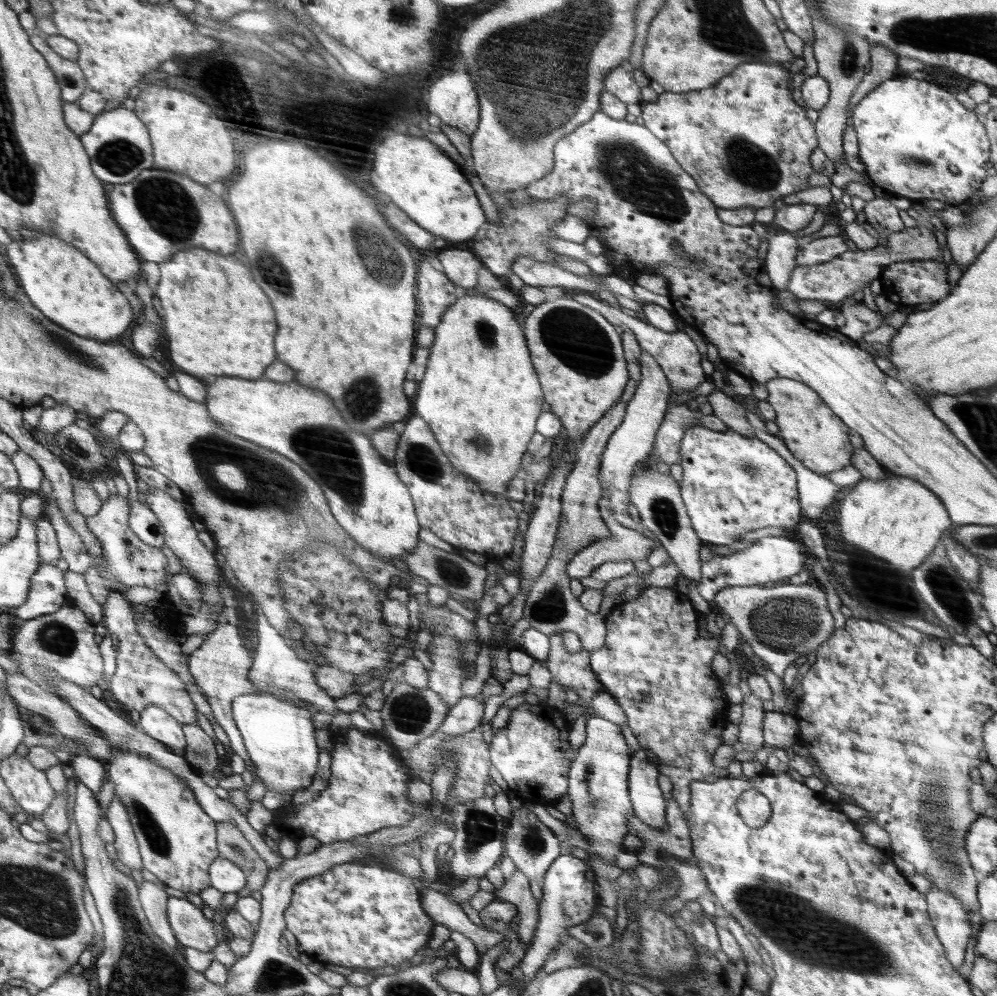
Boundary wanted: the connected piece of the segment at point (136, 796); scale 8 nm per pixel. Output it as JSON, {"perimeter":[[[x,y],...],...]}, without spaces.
{"perimeter":[[[128,748],[116,752],[115,758],[108,762],[108,772],[109,782],[116,785],[115,795],[121,796],[122,802],[130,811],[145,868],[162,883],[184,893],[200,895],[202,890],[212,887],[211,869],[214,862],[222,856],[219,847],[220,823],[206,812],[189,782],[176,774],[176,771]]]}

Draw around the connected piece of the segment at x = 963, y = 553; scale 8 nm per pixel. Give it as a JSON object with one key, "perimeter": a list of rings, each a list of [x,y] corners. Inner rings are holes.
{"perimeter":[[[950,533],[941,537],[941,543],[944,545],[951,563],[957,568],[958,574],[977,593],[977,584],[979,581],[979,562],[977,558],[973,554],[970,554],[965,546],[956,542]]]}

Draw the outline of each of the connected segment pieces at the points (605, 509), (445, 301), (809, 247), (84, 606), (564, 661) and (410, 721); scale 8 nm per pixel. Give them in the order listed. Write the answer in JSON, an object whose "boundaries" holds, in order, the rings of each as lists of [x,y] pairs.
{"boundaries":[[[[606,495],[602,496],[599,500],[599,509],[604,524],[610,529],[611,537],[605,538],[604,540],[594,541],[570,559],[570,562],[566,565],[566,572],[570,579],[581,579],[590,576],[590,573],[595,568],[598,568],[600,564],[604,564],[604,562],[618,562],[621,560],[633,560],[634,562],[638,562],[640,560],[647,560],[647,557],[652,550],[658,548],[654,537],[650,538],[649,536],[640,534],[637,530],[626,528],[613,517],[612,511],[609,507],[609,498]]],[[[425,258],[420,261],[417,281],[422,326],[434,329],[441,325],[442,312],[456,302],[456,286],[445,271],[434,269]]],[[[844,234],[822,237],[802,245],[796,252],[795,264],[810,266],[830,262],[846,251],[848,251],[848,245],[846,245]]],[[[69,570],[66,580],[69,587],[70,600],[74,601],[76,606],[90,616],[90,621],[96,623],[104,622],[106,617],[105,606],[96,600],[94,593],[89,587],[86,575]]],[[[557,632],[549,637],[551,647],[545,660],[546,668],[562,690],[570,688],[588,701],[602,690],[597,674],[589,663],[590,652],[584,649],[574,654],[566,652],[562,644],[562,633]]],[[[407,682],[396,685],[390,695],[385,697],[385,704],[380,709],[387,737],[394,746],[411,750],[413,746],[428,738],[444,722],[449,706],[431,688],[419,689]]]]}

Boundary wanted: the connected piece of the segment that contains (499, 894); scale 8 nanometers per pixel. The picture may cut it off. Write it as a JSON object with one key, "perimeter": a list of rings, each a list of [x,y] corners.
{"perimeter":[[[516,869],[514,874],[505,881],[504,886],[494,893],[494,900],[511,902],[516,906],[517,916],[520,916],[518,952],[524,954],[532,944],[532,937],[539,917],[539,903],[531,892],[528,878],[524,878],[520,874],[520,870]]]}

